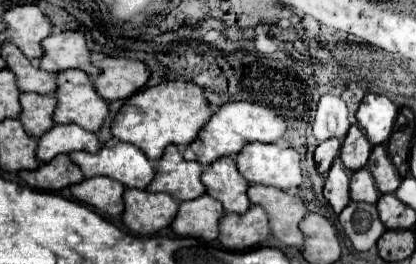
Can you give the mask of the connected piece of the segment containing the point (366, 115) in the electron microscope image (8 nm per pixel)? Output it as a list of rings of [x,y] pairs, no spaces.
[[[368,93],[360,103],[360,109],[356,113],[356,123],[358,127],[362,127],[372,145],[380,145],[388,139],[392,131],[396,111],[398,111],[396,105],[388,97]]]

